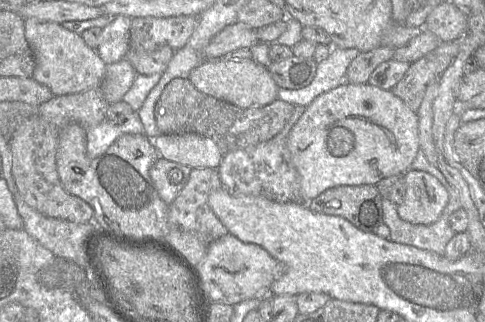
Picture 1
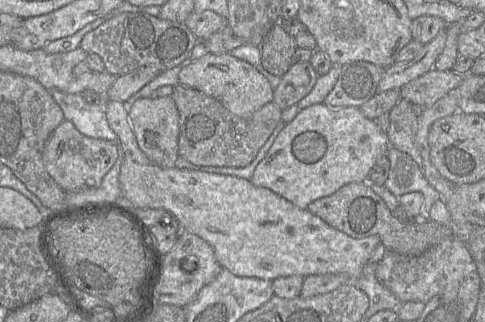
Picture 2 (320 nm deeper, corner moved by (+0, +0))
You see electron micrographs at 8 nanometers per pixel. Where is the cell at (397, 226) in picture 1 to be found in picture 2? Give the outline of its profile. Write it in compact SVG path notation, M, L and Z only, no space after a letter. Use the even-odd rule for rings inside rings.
M391 146L387 156L390 161L389 177L384 185L370 184L371 189L385 201L392 212L400 205L400 196L410 192L421 192L425 200L415 220L430 221L430 209L436 201L442 200L441 194L430 185L421 168L408 154Z

